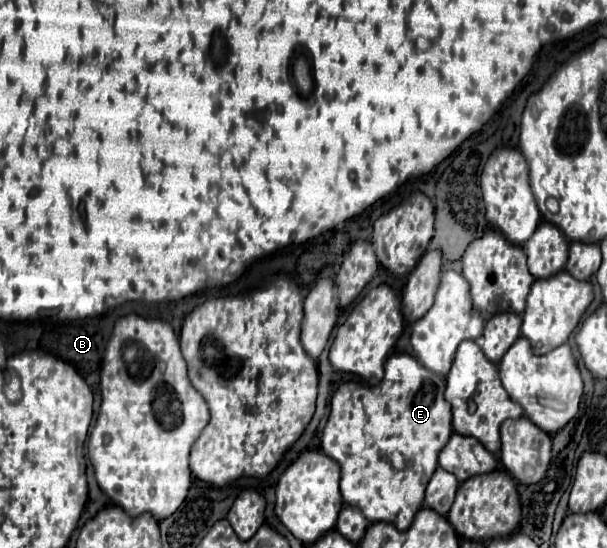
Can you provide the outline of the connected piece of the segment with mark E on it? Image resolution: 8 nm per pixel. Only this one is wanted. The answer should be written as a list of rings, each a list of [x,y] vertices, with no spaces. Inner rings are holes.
[[[393,355],[385,363],[385,377],[379,385],[367,387],[361,383],[343,383],[331,399],[331,415],[323,429],[321,449],[341,467],[341,495],[347,505],[355,505],[369,523],[385,521],[399,531],[409,529],[415,513],[423,505],[427,481],[437,469],[437,455],[453,435],[451,405],[445,397],[445,377],[431,373],[411,355]]]

